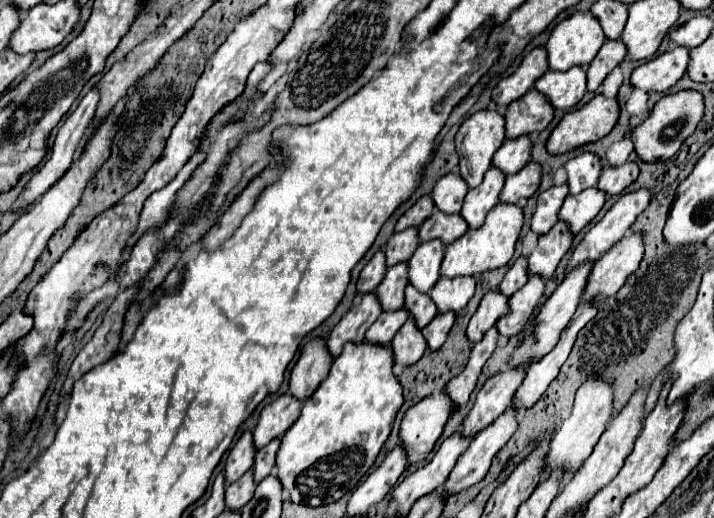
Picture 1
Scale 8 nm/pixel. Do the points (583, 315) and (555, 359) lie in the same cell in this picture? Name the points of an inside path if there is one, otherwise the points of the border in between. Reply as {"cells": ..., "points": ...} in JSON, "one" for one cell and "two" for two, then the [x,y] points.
{"cells":"one","points":[[569,337]]}

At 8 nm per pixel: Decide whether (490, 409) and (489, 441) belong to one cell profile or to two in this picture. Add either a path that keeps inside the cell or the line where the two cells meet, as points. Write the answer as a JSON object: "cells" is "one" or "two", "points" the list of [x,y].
{"cells":"two","points":[[469,441],[471,439],[474,439],[477,435],[483,433],[485,429],[488,429],[488,426],[491,426],[509,407],[511,407]]}

